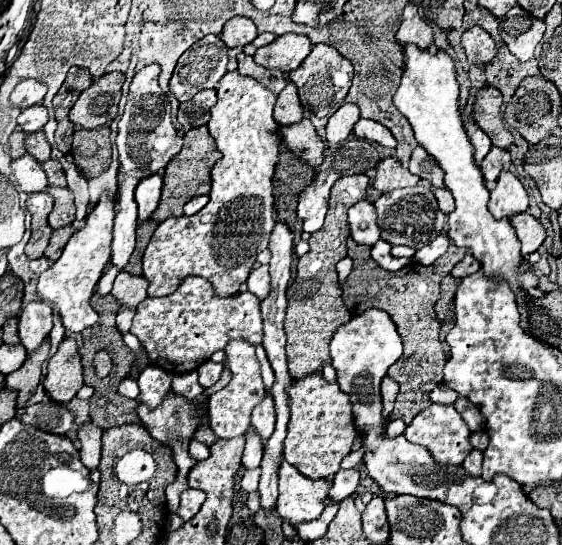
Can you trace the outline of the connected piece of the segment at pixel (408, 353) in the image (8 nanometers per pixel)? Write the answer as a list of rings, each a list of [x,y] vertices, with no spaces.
[[[348,238],[348,256],[354,260],[354,268],[342,288],[344,304],[350,308],[354,316],[368,308],[380,308],[388,312],[396,322],[398,334],[402,336],[404,344],[402,358],[388,368],[388,376],[394,378],[400,386],[390,418],[402,418],[406,424],[410,424],[418,412],[422,412],[432,404],[430,392],[442,382],[442,366],[446,362],[446,354],[440,344],[440,322],[436,320],[434,304],[440,296],[440,280],[452,272],[452,268],[464,258],[466,252],[468,252],[466,248],[450,244],[446,254],[440,256],[430,266],[418,264],[418,268],[404,266],[396,272],[388,272],[370,258],[368,246],[360,246],[352,238]]]

